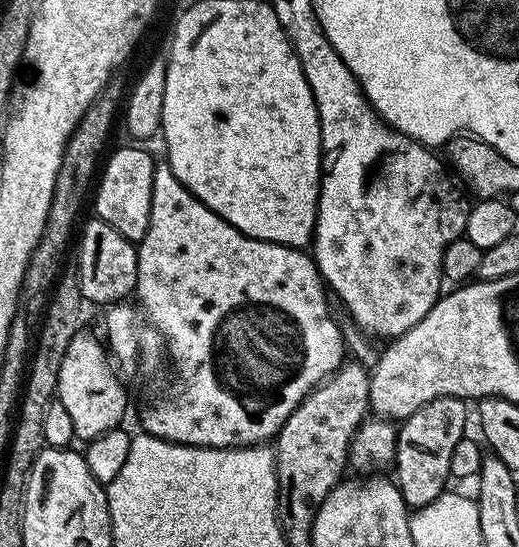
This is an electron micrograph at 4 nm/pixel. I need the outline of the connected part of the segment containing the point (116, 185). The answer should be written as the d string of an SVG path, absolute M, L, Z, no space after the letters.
M130 145L134 146L122 146L110 159L105 159L97 179L98 195L94 198L94 206L98 209L95 210L97 217L112 224L112 228L116 228L116 232L124 235L129 242L137 244L148 232L152 212L152 176L156 159L148 151L141 150L138 147L141 145Z

